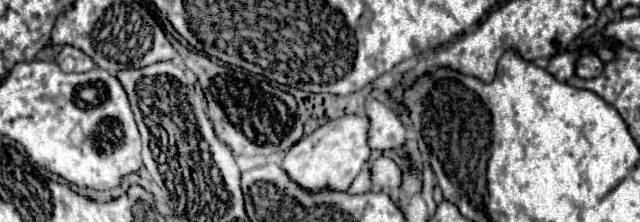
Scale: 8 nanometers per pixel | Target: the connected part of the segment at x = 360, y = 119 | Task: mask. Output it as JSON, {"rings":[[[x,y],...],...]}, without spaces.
{"rings":[[[348,115],[328,121],[292,145],[282,161],[282,169],[288,173],[288,177],[292,177],[292,181],[296,181],[296,185],[308,189],[310,193],[320,193],[320,189],[346,191],[370,157],[366,133],[368,117],[364,115]]]}

